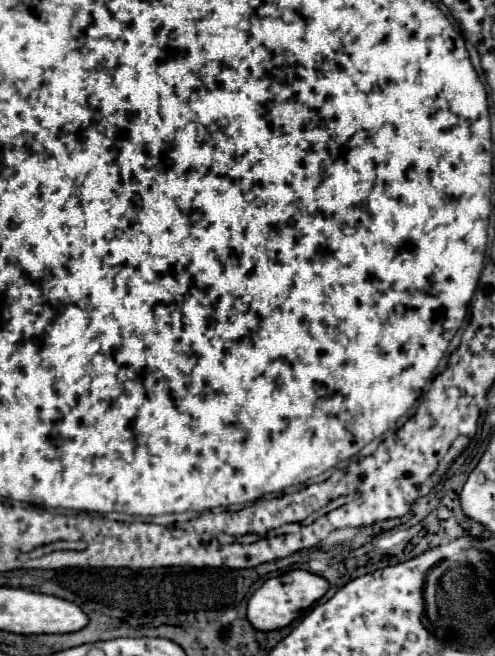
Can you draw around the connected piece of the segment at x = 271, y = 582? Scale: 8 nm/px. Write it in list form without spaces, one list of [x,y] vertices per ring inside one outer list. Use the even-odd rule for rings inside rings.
[[[295,569],[293,575],[287,577],[287,581],[283,581],[283,577],[267,579],[249,599],[247,619],[259,631],[273,631],[273,629],[287,627],[289,623],[299,619],[313,603],[317,603],[327,589],[329,589],[329,581],[325,577],[303,569]]]

